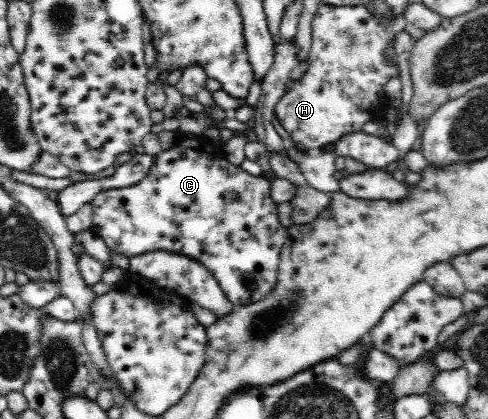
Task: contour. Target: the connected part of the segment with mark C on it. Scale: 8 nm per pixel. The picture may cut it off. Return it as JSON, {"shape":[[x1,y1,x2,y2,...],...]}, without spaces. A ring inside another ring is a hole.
{"shape":[[204,137,182,141,168,151,158,153,144,179,128,187,101,191,90,202,93,223,90,229,105,241,109,249,126,257,158,249,187,255,213,273,236,308,264,299,276,285,280,249,288,237,288,230,278,219,277,203,270,195,270,181,220,159,214,145]]}

